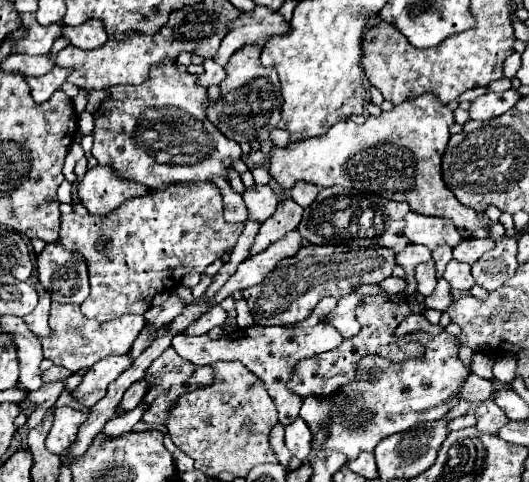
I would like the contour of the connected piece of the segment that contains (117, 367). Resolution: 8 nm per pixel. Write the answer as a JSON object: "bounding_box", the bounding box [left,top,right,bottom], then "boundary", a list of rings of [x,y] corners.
{"bounding_box":[72,356,132,408],"boundary":[[[108,356],[106,360],[100,360],[86,372],[78,388],[72,392],[72,396],[86,408],[94,406],[100,398],[106,396],[106,388],[112,380],[116,380],[126,368],[132,366],[132,358],[126,356]]]}

